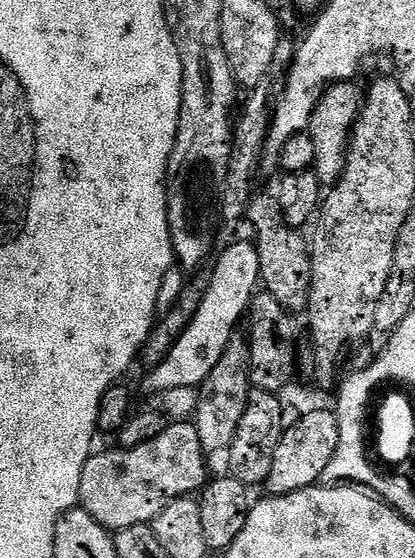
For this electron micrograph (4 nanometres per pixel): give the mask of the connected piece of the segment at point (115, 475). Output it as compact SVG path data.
M169 425L154 440L138 444L138 448L93 453L82 468L79 505L109 532L149 525L166 504L204 489L210 478L208 458L205 450L194 444L191 425Z

